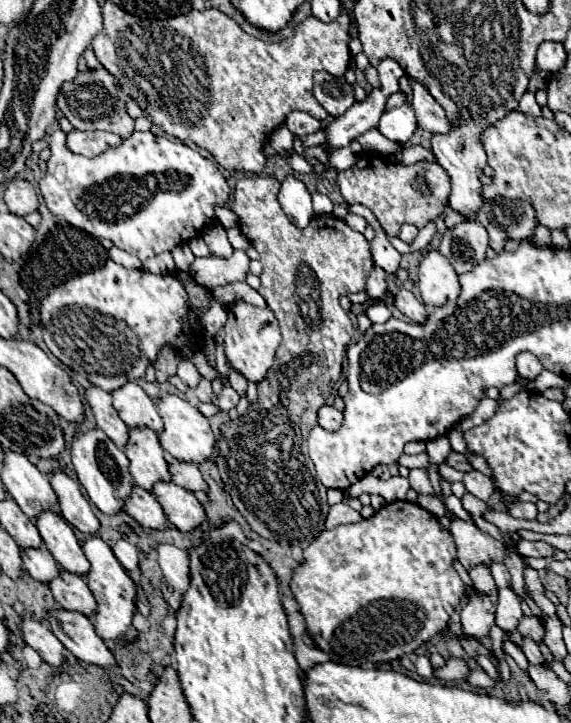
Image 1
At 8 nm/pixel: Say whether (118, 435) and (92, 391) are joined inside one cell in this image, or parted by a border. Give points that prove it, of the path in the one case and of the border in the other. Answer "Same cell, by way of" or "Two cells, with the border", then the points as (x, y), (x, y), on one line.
Same cell, by way of (120, 430)

